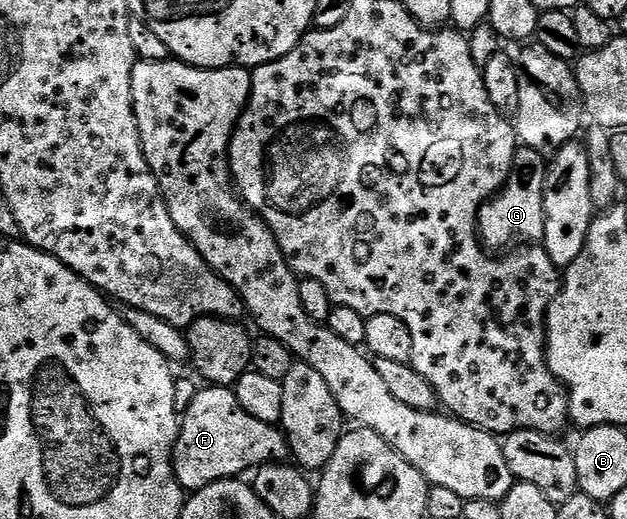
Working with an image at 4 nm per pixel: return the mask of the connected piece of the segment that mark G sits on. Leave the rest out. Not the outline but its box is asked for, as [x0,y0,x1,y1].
[475,147,545,254]

